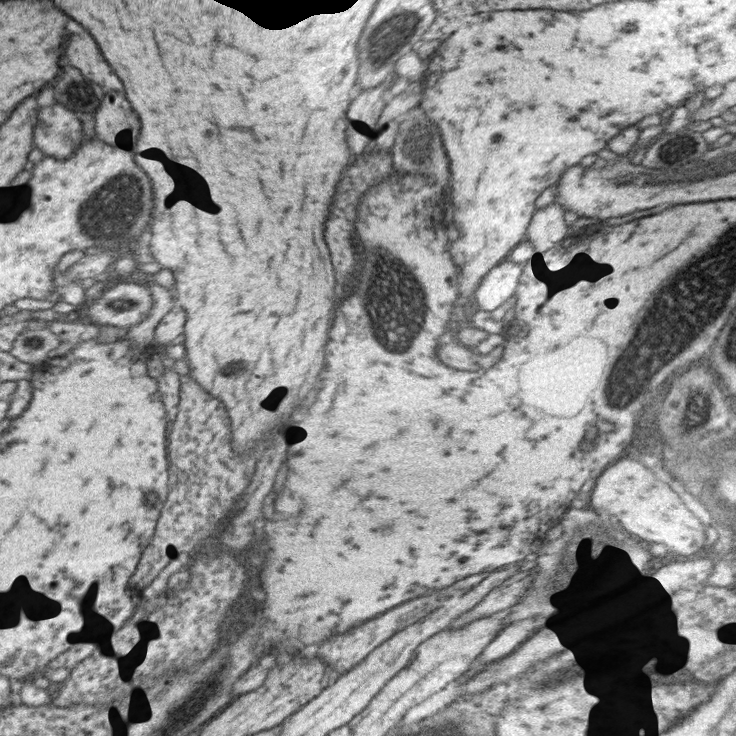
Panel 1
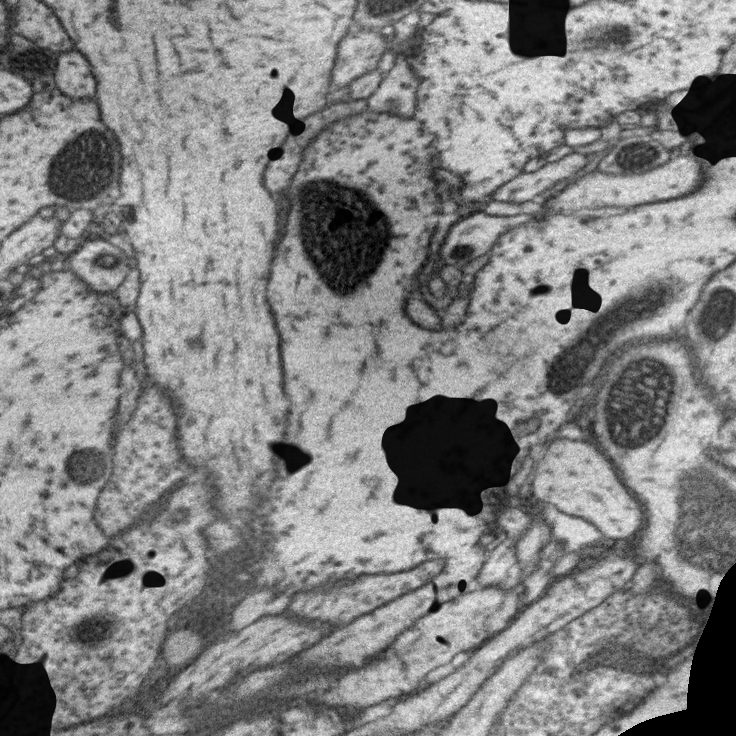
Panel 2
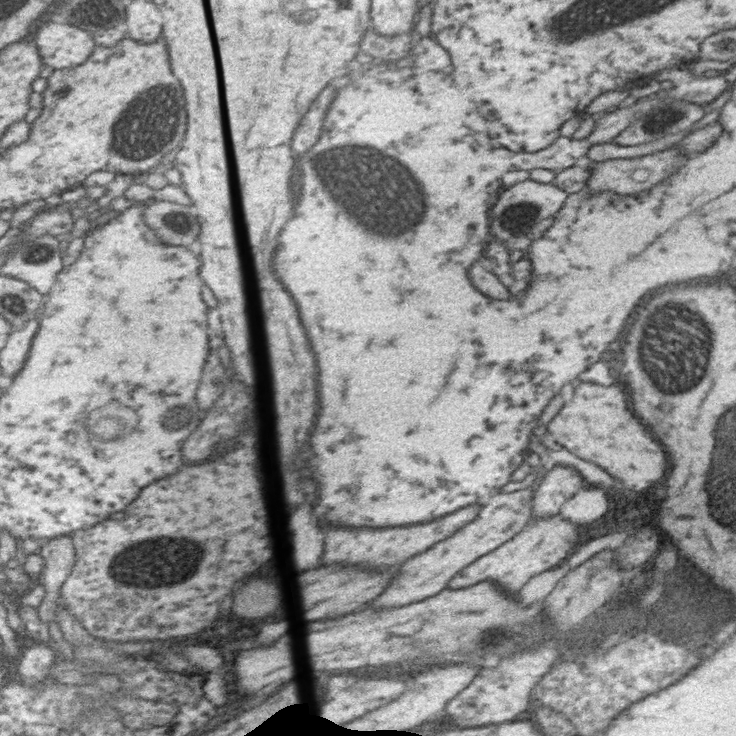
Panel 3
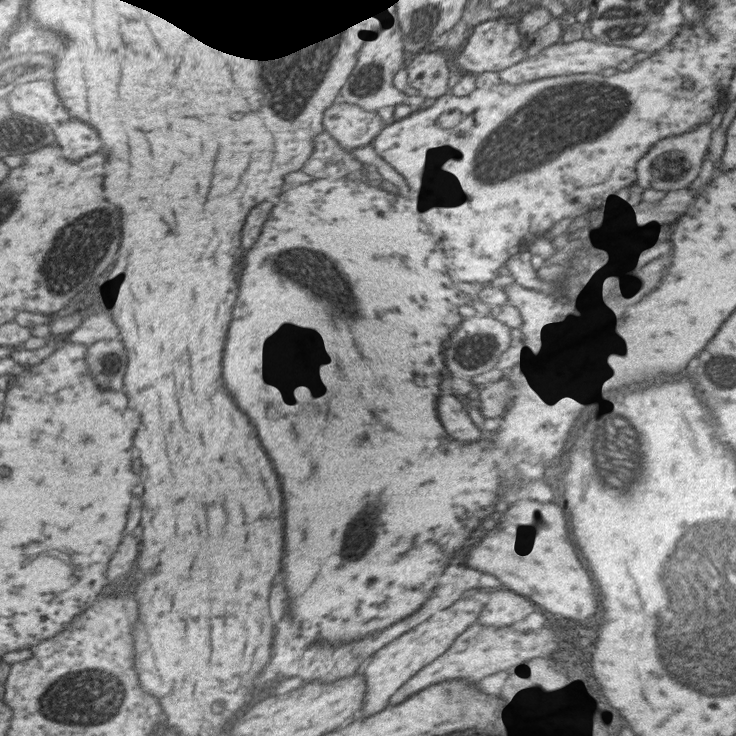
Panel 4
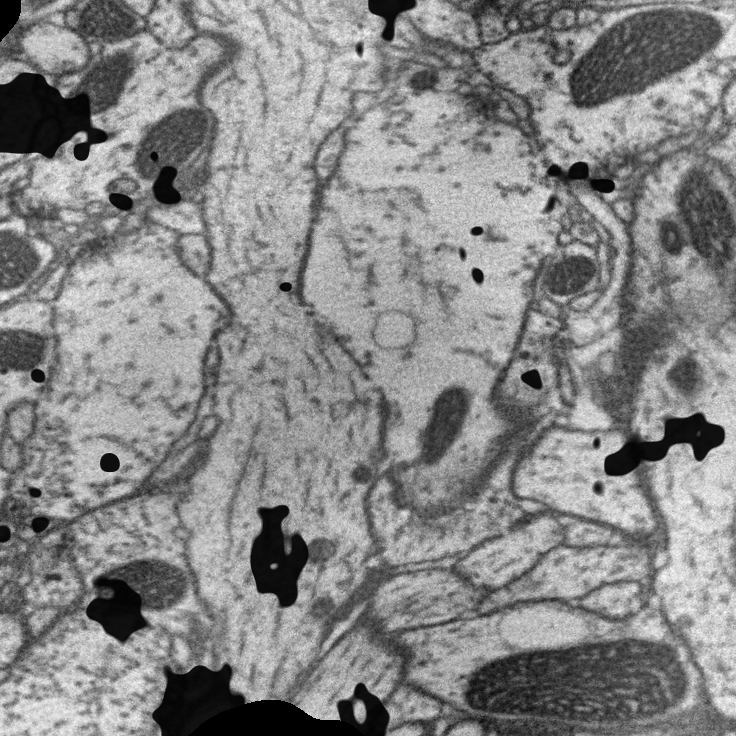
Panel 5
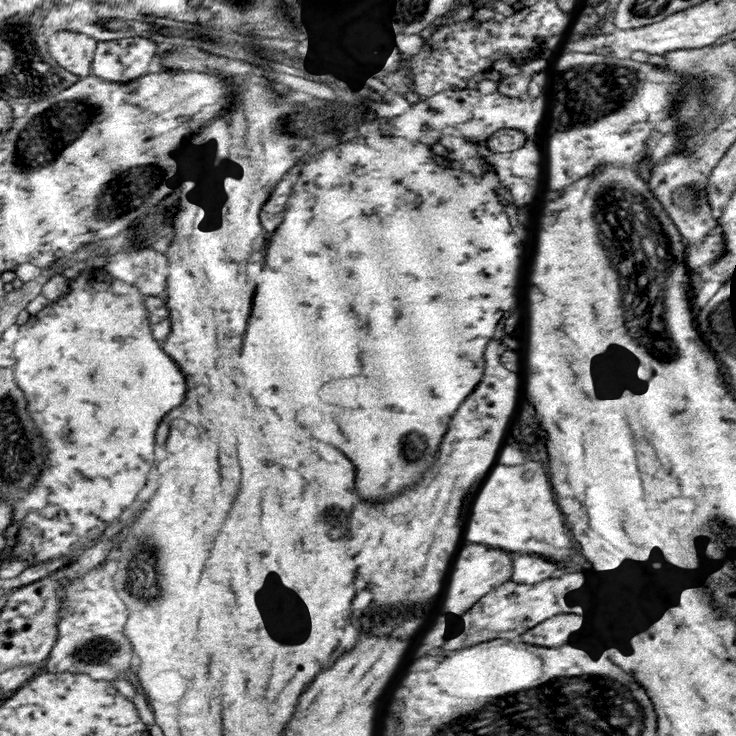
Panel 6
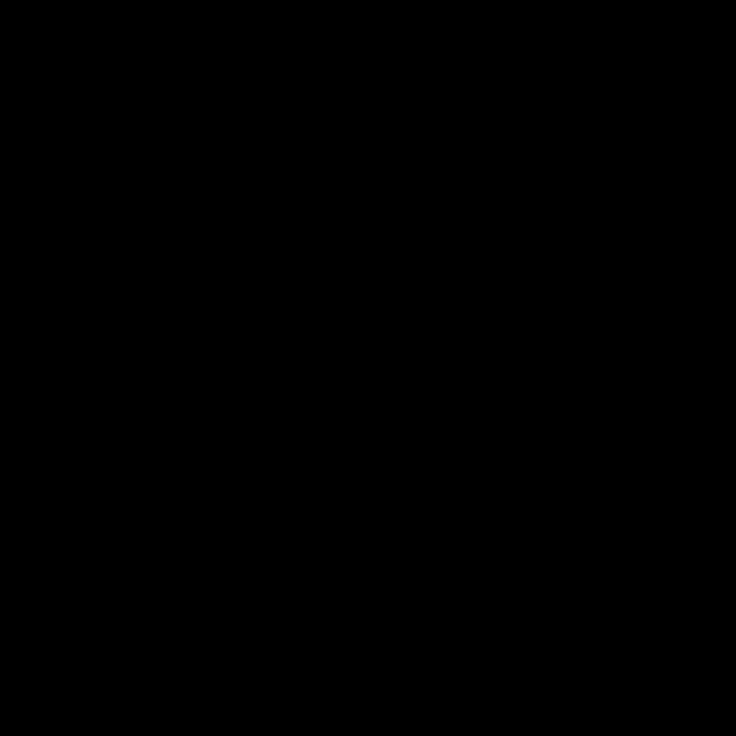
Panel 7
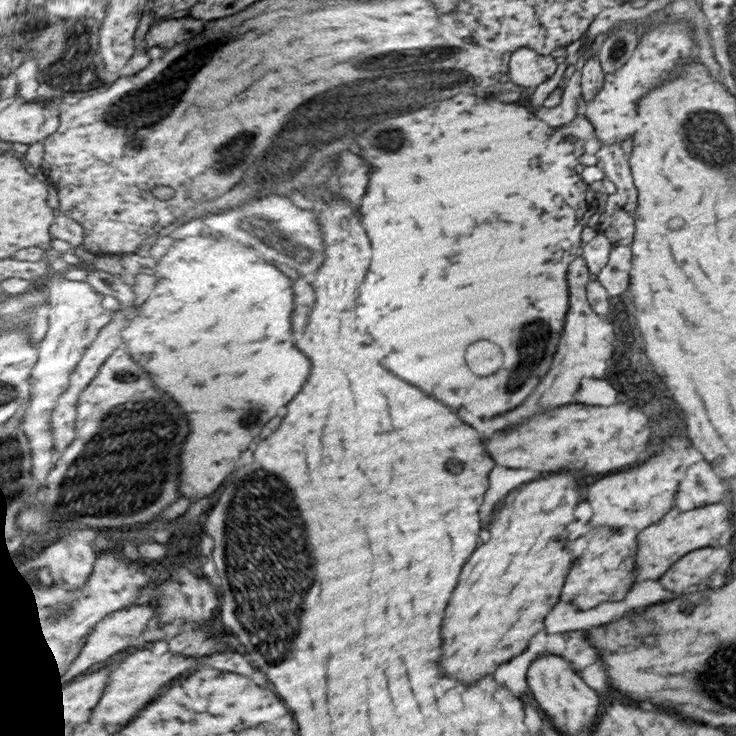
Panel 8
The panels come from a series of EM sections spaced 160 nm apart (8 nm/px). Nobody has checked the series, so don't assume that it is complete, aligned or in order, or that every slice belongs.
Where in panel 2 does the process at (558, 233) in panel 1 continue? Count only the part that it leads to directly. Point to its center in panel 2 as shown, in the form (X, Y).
(525, 187)

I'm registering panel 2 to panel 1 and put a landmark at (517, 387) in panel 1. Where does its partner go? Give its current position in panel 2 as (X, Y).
(458, 351)

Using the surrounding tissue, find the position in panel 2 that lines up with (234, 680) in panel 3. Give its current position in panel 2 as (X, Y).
(168, 735)

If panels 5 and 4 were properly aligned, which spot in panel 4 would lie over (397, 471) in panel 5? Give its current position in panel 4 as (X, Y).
(319, 562)

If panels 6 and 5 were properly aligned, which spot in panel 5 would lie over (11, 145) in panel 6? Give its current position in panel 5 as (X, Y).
(78, 78)

